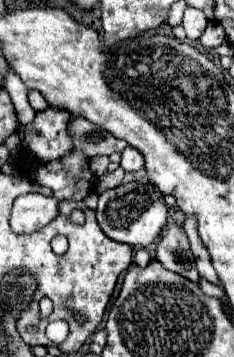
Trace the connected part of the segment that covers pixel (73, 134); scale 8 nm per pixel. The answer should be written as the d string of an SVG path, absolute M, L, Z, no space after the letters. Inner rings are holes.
M74 117L72 123L68 125L70 131L70 139L74 143L74 147L82 153L86 153L88 157L94 157L94 155L112 155L114 151L124 151L124 147L128 147L126 141L122 139L114 139L110 133L106 131L100 131L86 119L82 117Z

